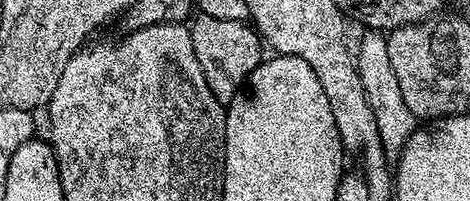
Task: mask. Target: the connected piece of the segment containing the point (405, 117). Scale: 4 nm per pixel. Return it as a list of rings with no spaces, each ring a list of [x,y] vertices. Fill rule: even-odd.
[[[366,33],[356,43],[356,62],[360,81],[364,85],[364,97],[368,97],[368,105],[372,105],[372,117],[376,117],[376,129],[380,133],[382,148],[387,156],[397,157],[406,148],[406,143],[416,130],[416,120],[412,109],[404,102],[404,93],[400,93],[400,81],[396,81],[396,73],[392,69],[392,60],[388,58],[386,35],[382,33]]]

